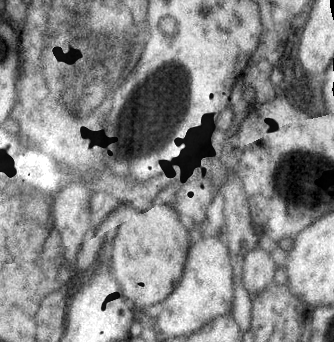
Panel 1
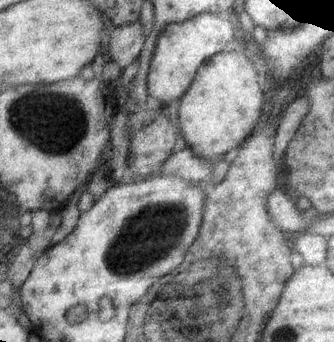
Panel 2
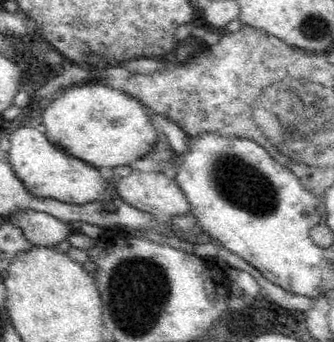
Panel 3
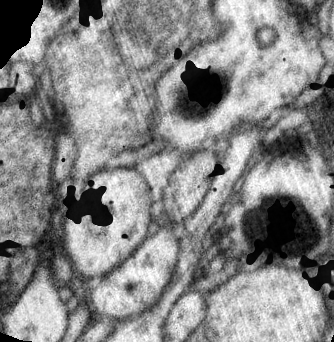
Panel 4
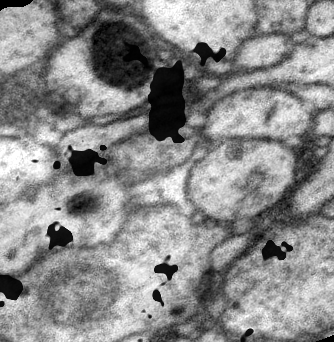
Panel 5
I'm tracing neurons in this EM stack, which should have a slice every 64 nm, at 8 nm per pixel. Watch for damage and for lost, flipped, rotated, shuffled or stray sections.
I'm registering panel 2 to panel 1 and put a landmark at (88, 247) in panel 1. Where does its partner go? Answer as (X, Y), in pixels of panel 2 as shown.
(277, 121)

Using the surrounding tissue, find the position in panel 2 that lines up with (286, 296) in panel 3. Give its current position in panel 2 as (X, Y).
(25, 269)

